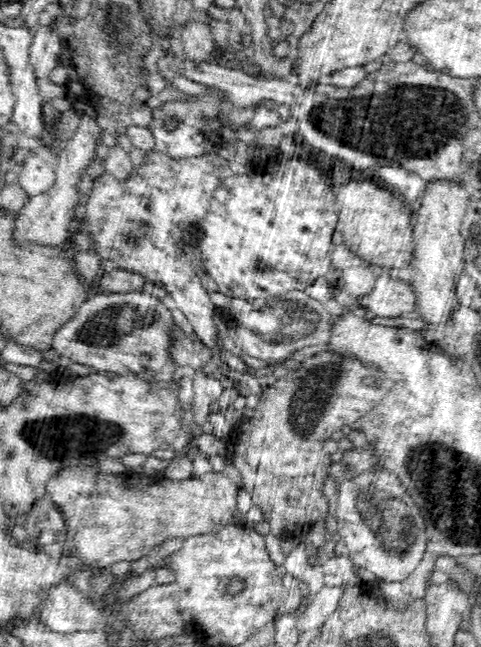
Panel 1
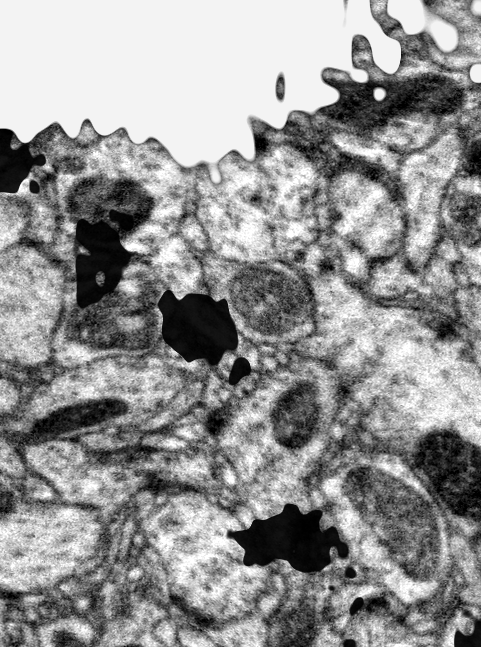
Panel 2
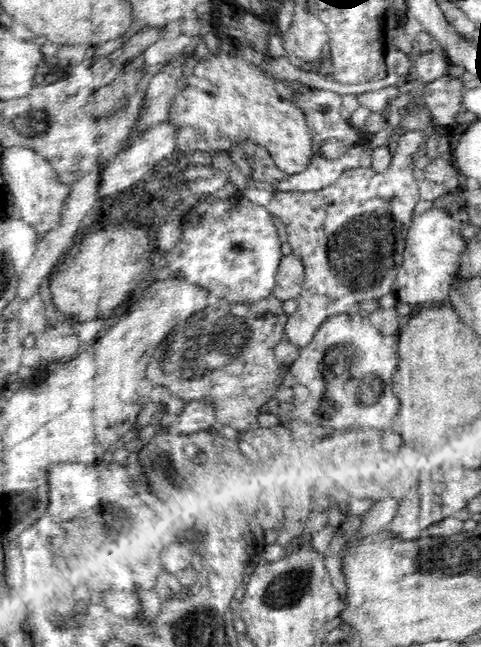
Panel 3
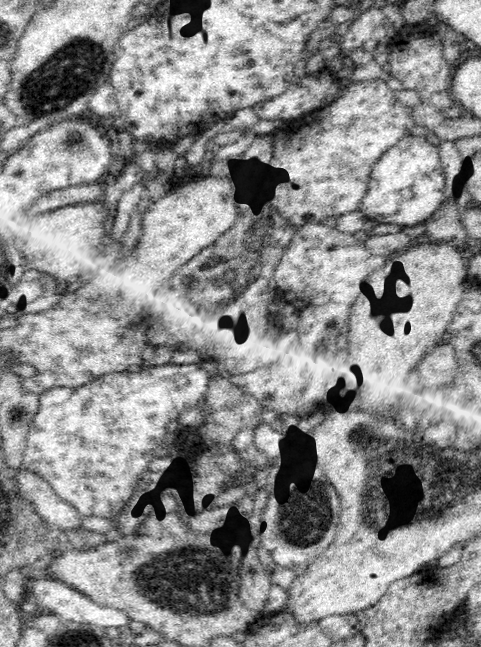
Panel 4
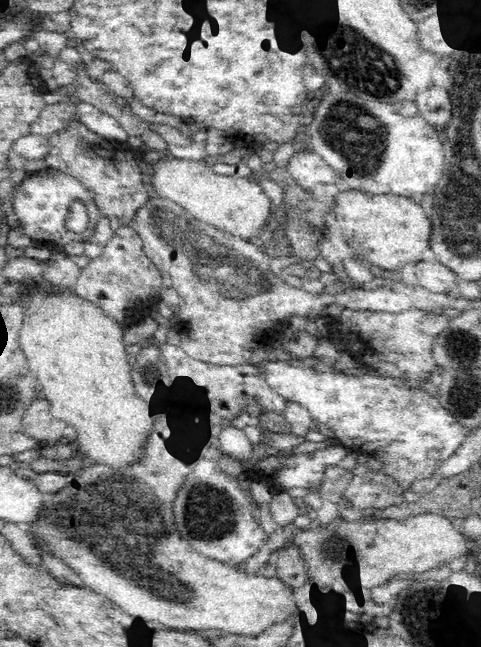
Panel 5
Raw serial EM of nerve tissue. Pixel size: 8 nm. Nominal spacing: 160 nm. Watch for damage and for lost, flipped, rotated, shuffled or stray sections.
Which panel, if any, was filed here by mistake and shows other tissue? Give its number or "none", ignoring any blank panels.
none

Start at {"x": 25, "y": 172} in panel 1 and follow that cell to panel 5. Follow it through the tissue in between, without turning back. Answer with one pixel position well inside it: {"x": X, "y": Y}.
{"x": 41, "y": 202}

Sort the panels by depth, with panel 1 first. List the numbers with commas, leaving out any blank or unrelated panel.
1, 2, 3, 4, 5

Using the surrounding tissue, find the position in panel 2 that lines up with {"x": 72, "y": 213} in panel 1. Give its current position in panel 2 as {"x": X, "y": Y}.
{"x": 50, "y": 199}

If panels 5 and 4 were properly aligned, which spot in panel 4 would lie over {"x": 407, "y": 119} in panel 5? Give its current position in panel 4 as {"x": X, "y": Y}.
{"x": 16, "y": 144}

